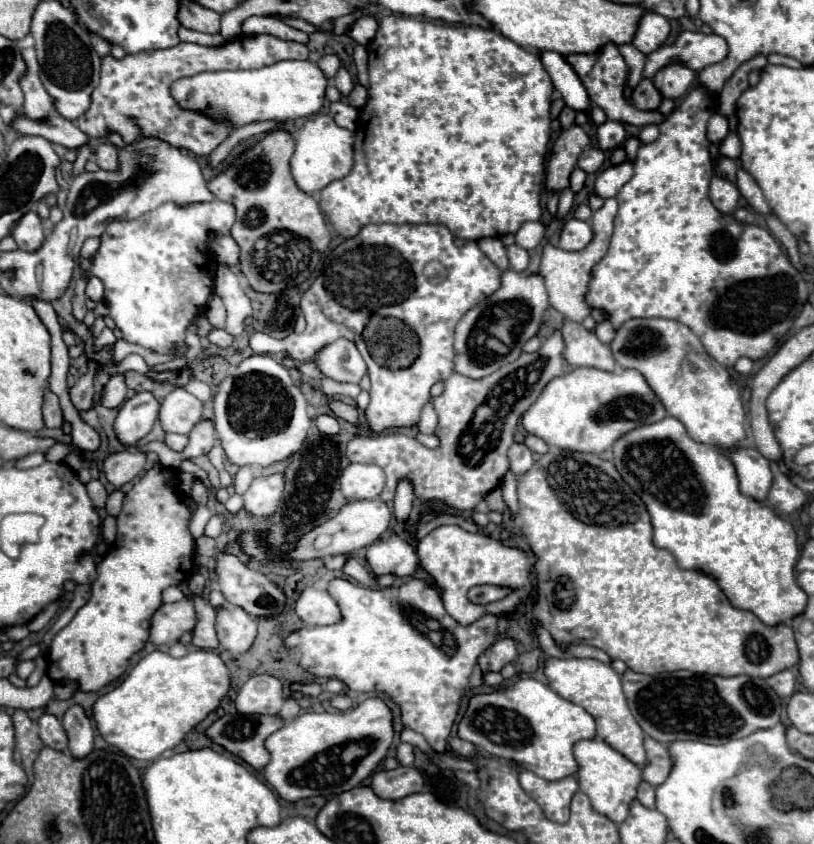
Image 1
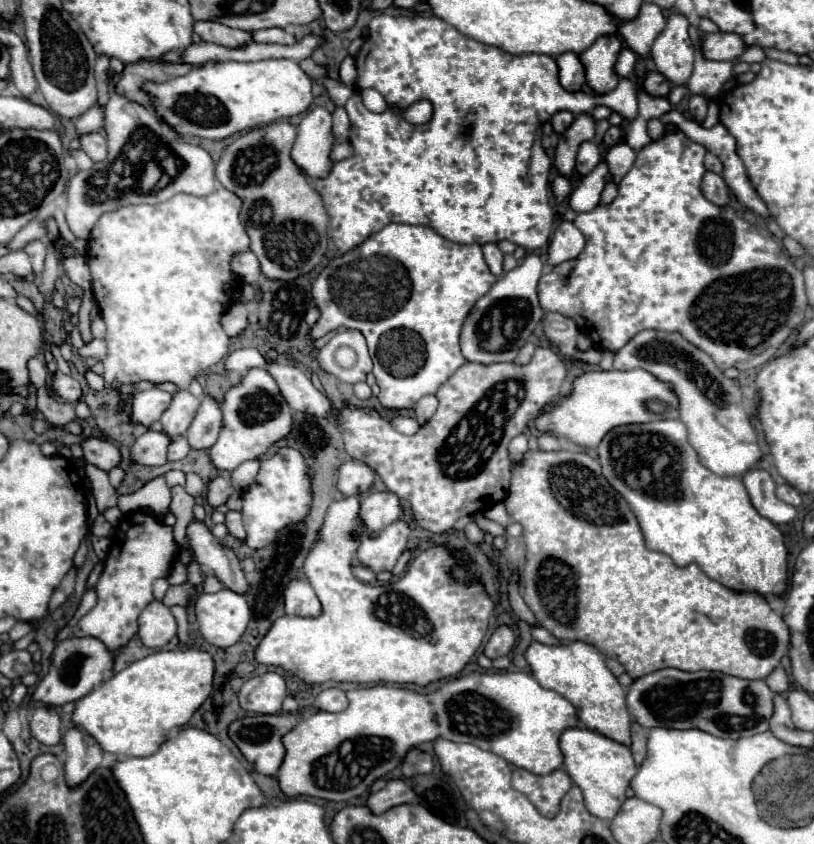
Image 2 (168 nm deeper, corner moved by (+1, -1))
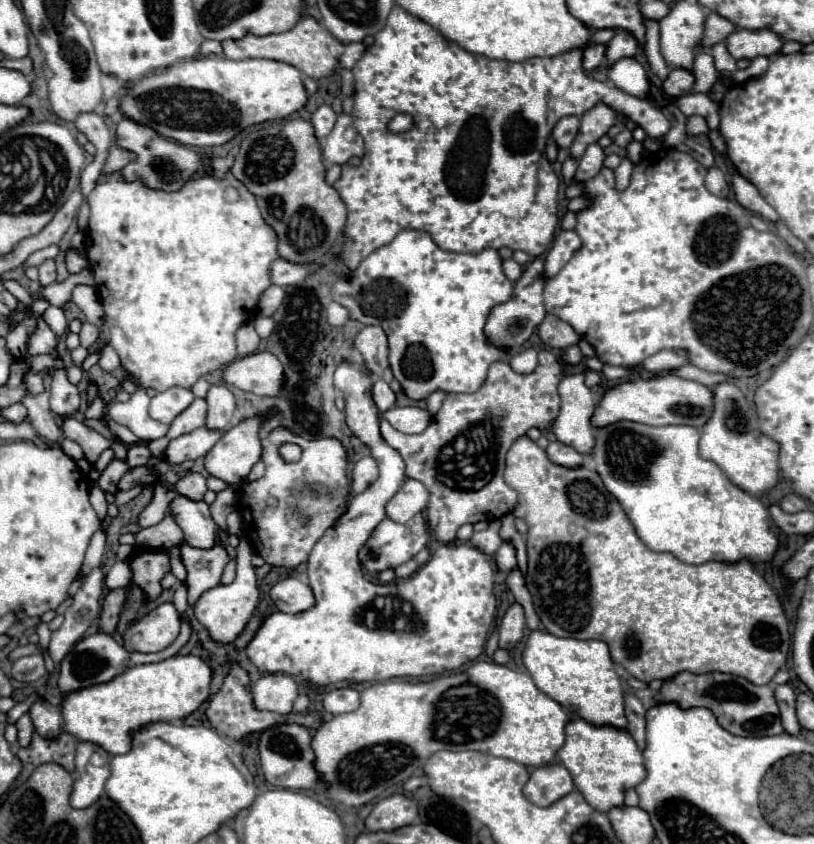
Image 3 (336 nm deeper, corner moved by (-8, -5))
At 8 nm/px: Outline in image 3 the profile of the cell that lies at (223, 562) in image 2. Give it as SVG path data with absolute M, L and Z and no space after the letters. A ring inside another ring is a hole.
M177 495L169 505L169 513L173 513L173 519L183 529L187 545L201 549L213 547L217 525L205 501L189 501L189 497Z

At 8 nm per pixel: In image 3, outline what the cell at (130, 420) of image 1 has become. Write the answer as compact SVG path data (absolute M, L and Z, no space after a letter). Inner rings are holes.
M173 387L169 391L161 391L151 399L149 415L153 419L169 425L181 411L185 411L193 403L193 399L195 399L195 395L191 393L191 389Z

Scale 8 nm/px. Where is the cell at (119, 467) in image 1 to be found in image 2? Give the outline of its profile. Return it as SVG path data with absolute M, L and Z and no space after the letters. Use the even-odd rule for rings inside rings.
M146 431L140 435L130 451L130 459L138 465L164 465L166 463L166 447L170 439L166 433Z

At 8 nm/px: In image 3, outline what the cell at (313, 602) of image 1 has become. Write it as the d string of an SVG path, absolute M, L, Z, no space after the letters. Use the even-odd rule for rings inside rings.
M285 577L277 581L269 591L273 603L283 613L301 613L315 605L313 591L307 583L297 577Z

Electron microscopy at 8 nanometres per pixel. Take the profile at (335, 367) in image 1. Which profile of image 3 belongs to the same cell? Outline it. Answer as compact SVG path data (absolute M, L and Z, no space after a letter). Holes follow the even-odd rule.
M375 325L365 327L355 339L355 347L361 351L365 367L371 369L375 377L381 377L383 371L389 367L389 343L385 331Z

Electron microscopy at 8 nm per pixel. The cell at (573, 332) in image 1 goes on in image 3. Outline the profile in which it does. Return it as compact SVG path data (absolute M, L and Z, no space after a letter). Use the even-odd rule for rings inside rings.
M547 315L539 325L539 337L545 345L555 349L565 349L579 341L579 335L573 331L573 327L553 315Z

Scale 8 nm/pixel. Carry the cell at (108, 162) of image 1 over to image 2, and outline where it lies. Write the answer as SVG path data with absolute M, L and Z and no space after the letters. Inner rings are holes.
M104 133L82 135L82 137L80 137L80 145L82 145L82 151L86 151L86 155L88 155L92 161L104 161L106 151L108 151Z

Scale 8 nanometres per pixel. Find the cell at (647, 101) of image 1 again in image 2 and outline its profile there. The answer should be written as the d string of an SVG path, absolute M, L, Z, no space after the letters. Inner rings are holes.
M652 71L652 73L646 73L646 77L642 81L642 89L652 97L668 97L670 83L660 73Z

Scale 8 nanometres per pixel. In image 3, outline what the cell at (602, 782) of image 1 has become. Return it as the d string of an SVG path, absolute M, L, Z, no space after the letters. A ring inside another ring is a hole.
M571 719L565 725L565 743L557 751L557 759L569 769L575 787L581 791L585 801L607 813L611 807L621 807L627 789L633 789L645 779L643 755L629 737L627 729L617 729L613 725L593 725L585 719Z

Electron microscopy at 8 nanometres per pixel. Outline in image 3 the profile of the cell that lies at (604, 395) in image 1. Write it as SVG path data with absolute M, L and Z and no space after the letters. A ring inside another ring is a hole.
M663 375L649 381L633 379L619 387L609 389L595 407L591 423L595 427L605 427L615 421L637 421L643 425L689 425L703 427L713 413L713 391L697 381L687 381L677 375Z

